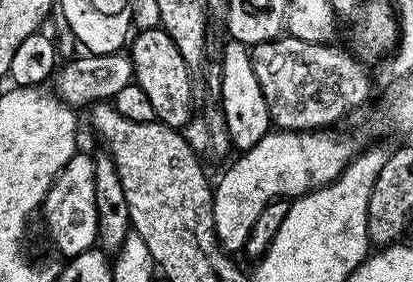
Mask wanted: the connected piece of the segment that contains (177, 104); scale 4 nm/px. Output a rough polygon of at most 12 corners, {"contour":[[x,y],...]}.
{"contour":[[161,27],[128,45],[155,118],[182,131],[195,116],[192,70]]}

